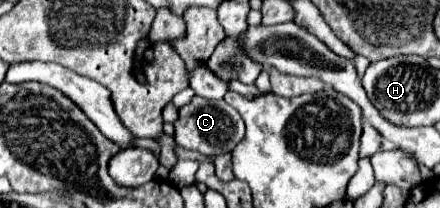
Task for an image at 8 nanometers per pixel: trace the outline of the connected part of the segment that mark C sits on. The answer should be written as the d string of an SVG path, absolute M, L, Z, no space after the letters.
M193 97L189 105L179 109L179 119L175 121L175 143L185 149L195 149L211 157L233 151L233 147L243 139L243 135L245 135L245 125L241 115L225 101L209 101Z

